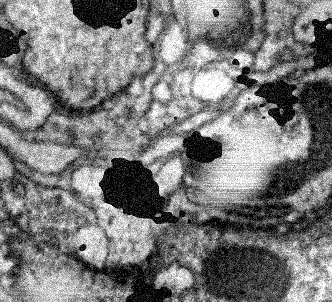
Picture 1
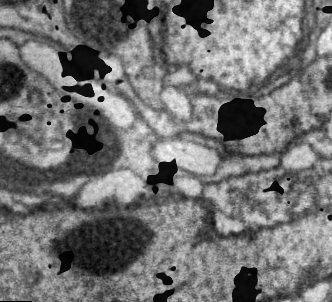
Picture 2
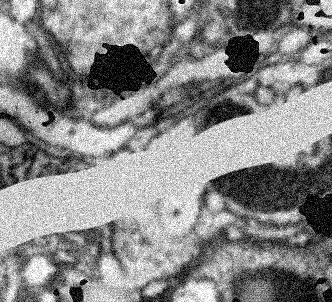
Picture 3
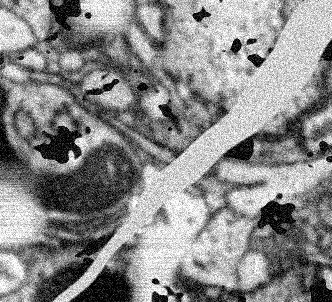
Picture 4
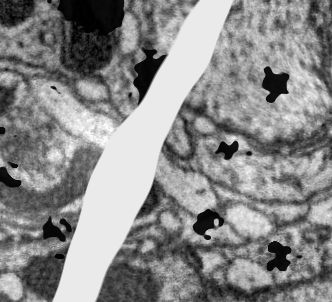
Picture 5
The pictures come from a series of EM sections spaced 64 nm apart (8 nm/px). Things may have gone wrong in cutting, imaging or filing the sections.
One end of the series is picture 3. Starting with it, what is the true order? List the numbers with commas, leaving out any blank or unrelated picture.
3, 4, 1, 5, 2

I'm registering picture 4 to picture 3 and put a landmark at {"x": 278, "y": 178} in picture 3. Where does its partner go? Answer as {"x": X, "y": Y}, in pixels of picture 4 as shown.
{"x": 75, "y": 178}

